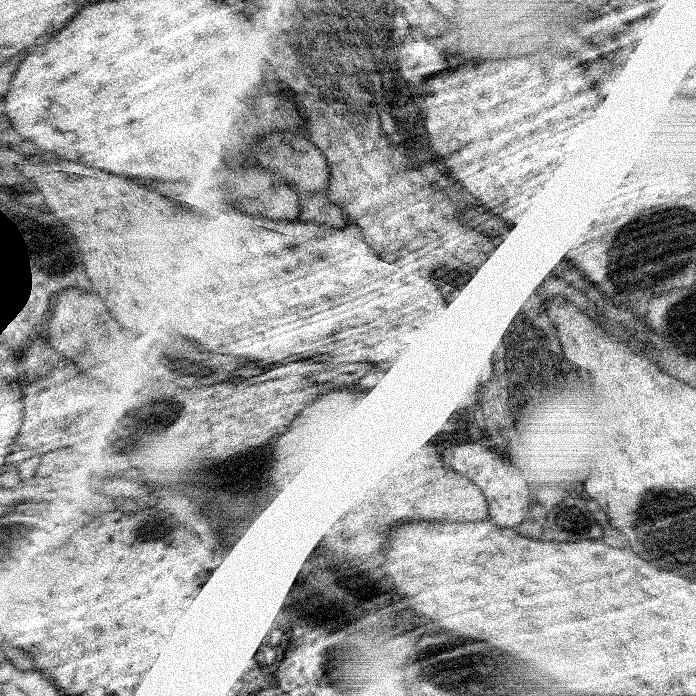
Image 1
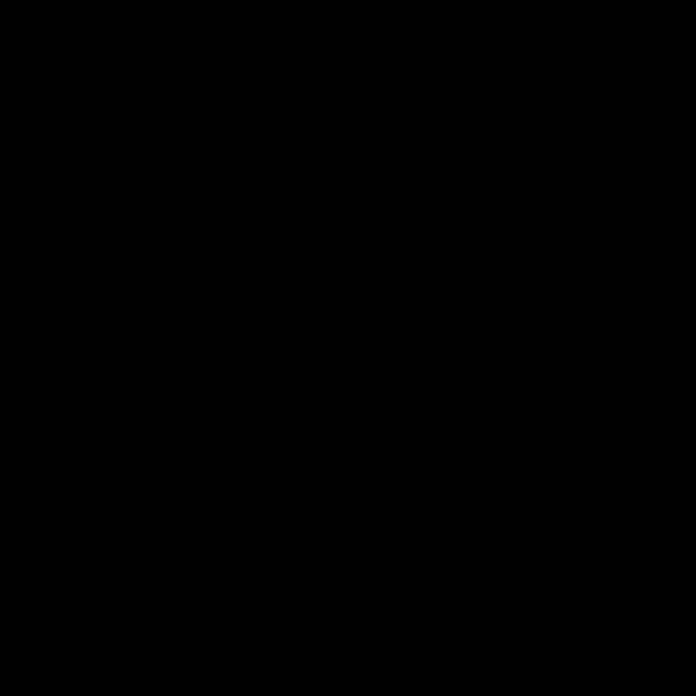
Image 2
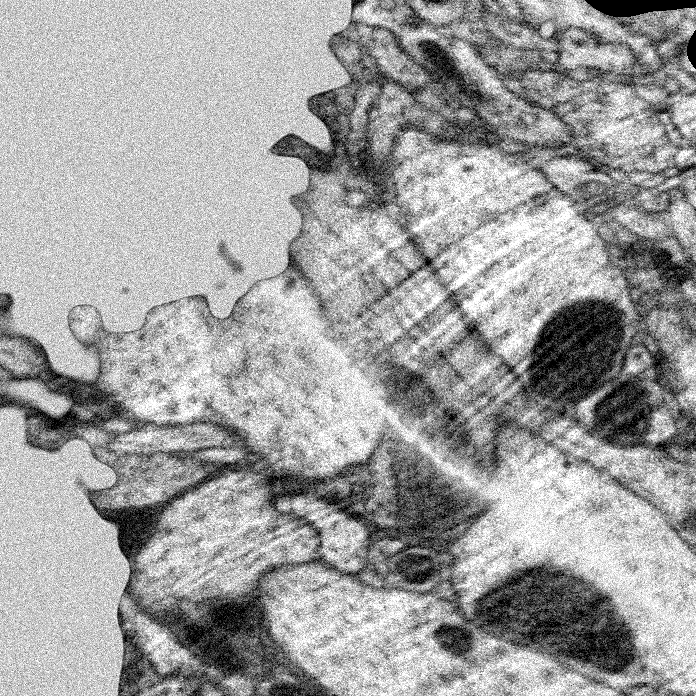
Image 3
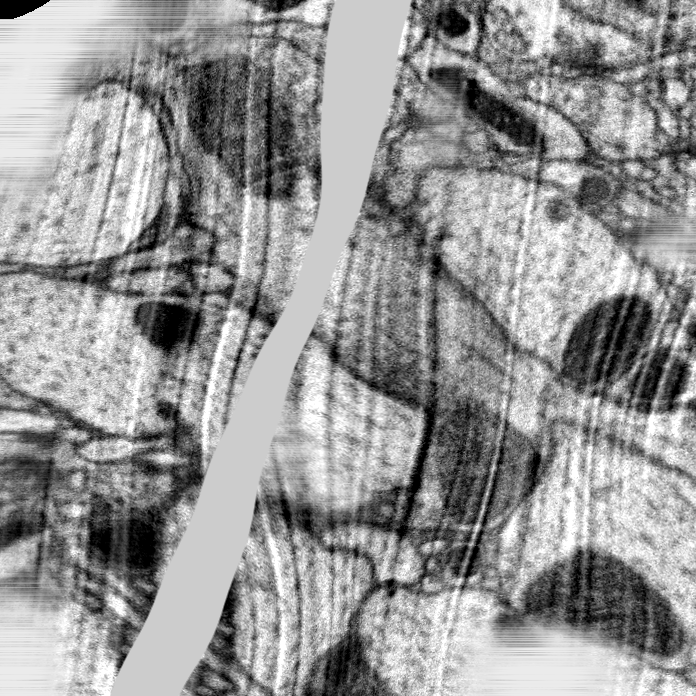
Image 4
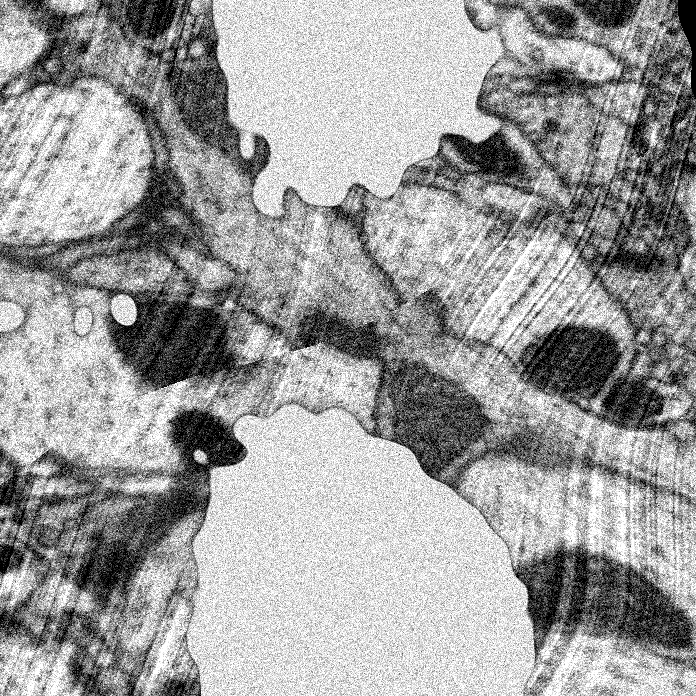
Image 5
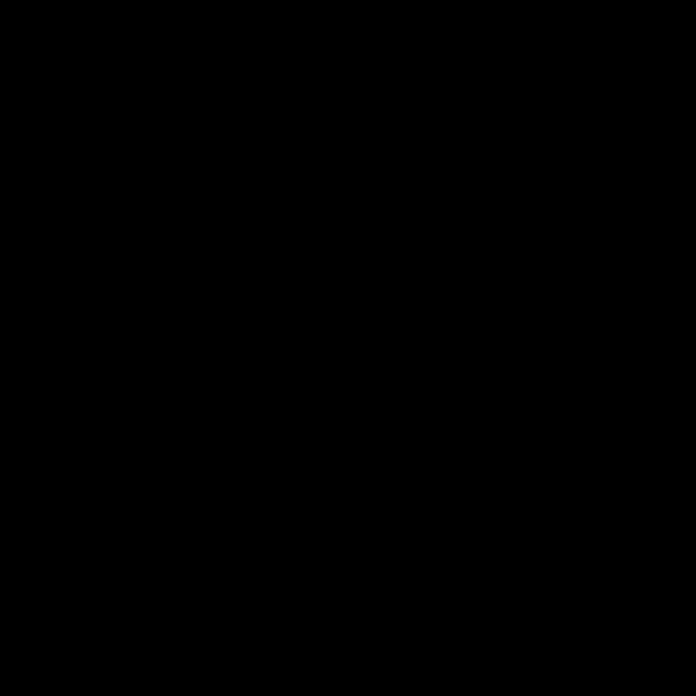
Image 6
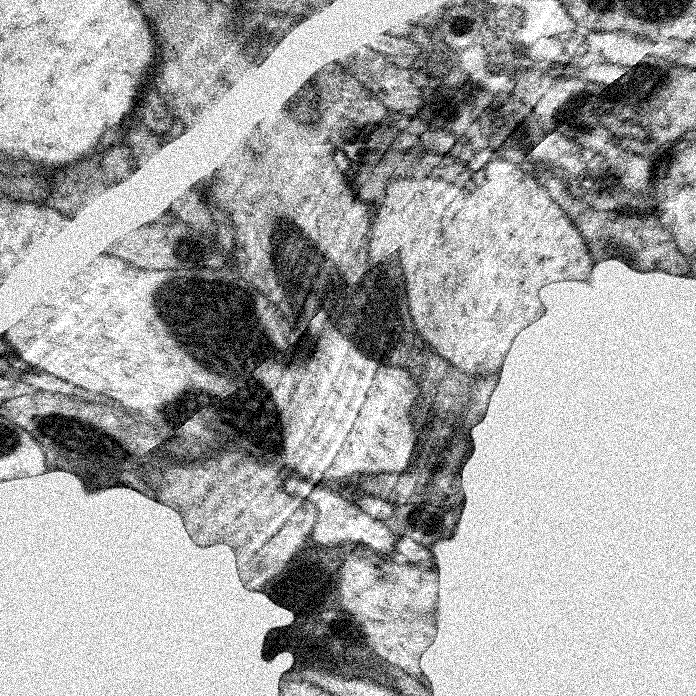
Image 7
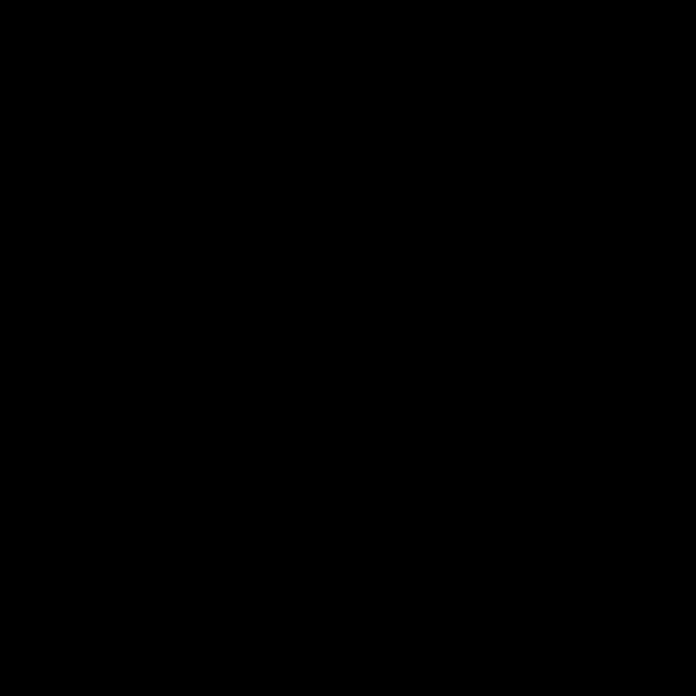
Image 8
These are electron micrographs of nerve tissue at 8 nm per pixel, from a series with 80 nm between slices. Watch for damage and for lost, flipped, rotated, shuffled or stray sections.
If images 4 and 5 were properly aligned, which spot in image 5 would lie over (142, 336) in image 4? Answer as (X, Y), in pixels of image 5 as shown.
(120, 343)

